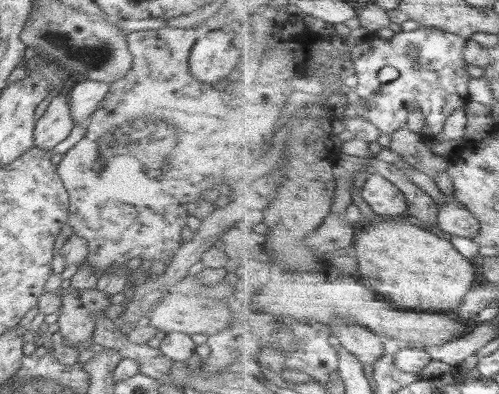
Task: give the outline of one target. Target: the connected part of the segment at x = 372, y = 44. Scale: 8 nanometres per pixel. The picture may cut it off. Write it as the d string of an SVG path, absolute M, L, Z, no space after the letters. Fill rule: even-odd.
M418 29L416 31L401 31L389 39L382 39L373 35L365 38L352 50L355 63L355 74L358 76L359 85L354 89L366 104L358 112L362 117L377 125L382 133L392 134L404 127L408 127L412 111L418 107L426 116L426 138L436 137L444 132L448 118L460 107L470 104L472 94L469 88L471 79L464 60L464 51L468 39L455 33L442 33L438 37L440 49L439 66L432 62L432 29ZM410 49L417 50L417 55L412 55ZM391 66L400 72L400 77L390 83L380 81L380 71Z

